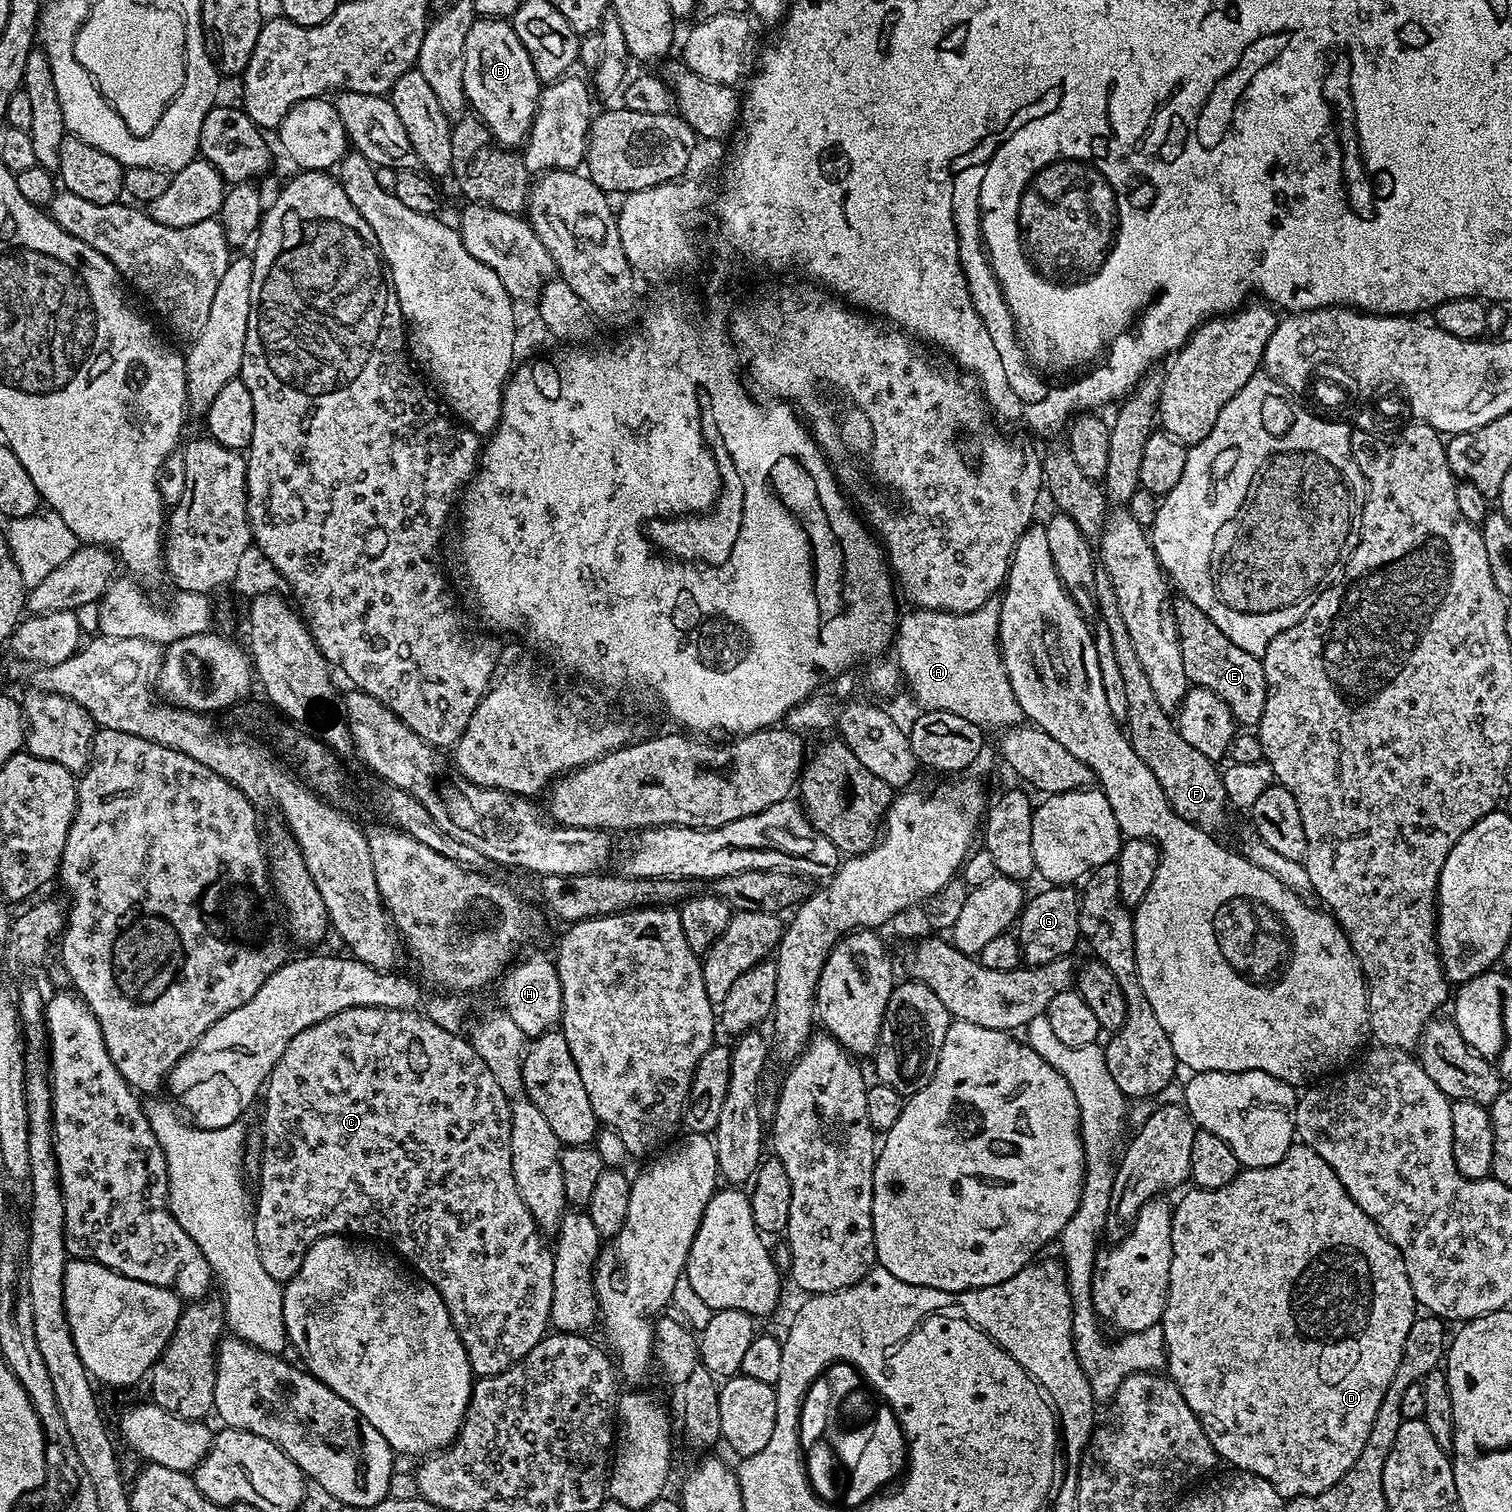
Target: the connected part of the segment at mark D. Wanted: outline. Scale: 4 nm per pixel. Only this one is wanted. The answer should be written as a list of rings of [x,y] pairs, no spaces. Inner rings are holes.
[[[1299,1142],[1293,1143],[1290,1151],[1282,1158],[1282,1162],[1278,1162],[1274,1166],[1244,1168],[1237,1172],[1235,1178],[1226,1186],[1221,1188],[1193,1187],[1191,1191],[1186,1193],[1180,1201],[1175,1201],[1172,1209],[1170,1286],[1168,1287],[1168,1297],[1166,1298],[1162,1321],[1164,1349],[1168,1352],[1167,1375],[1178,1386],[1182,1398],[1186,1398],[1186,1406],[1190,1406],[1190,1410],[1194,1410],[1198,1422],[1204,1428],[1204,1433],[1210,1438],[1216,1455],[1221,1461],[1229,1460],[1232,1463],[1231,1467],[1233,1469],[1253,1472],[1255,1476],[1260,1476],[1266,1482],[1270,1482],[1270,1486],[1274,1486],[1274,1490],[1281,1498],[1322,1494],[1326,1490],[1330,1490],[1330,1486],[1338,1483],[1346,1474],[1346,1470],[1350,1470],[1350,1466],[1354,1466],[1354,1462],[1358,1462],[1358,1458],[1362,1454],[1362,1446],[1366,1446],[1366,1438],[1370,1438],[1370,1430],[1374,1426],[1374,1418],[1378,1414],[1378,1406],[1382,1406],[1382,1398],[1394,1378],[1394,1370],[1398,1370],[1398,1362],[1402,1362],[1402,1346],[1406,1346],[1406,1334],[1410,1334],[1410,1326],[1417,1318],[1418,1305],[1414,1298],[1414,1290],[1410,1286],[1410,1278],[1406,1274],[1406,1266],[1404,1265],[1402,1254],[1388,1241],[1388,1237],[1384,1235],[1380,1227],[1365,1214],[1362,1206],[1358,1206],[1358,1202],[1354,1202],[1354,1198],[1350,1198],[1346,1186],[1342,1186],[1338,1174],[1334,1174],[1332,1167],[1314,1149],[1307,1148],[1305,1144]]]

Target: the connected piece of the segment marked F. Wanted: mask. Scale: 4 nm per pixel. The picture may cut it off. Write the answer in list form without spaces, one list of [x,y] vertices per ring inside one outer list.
[[[1103,566],[1097,567],[1094,582],[1098,616],[1110,630],[1110,638],[1114,641],[1114,658],[1118,661],[1118,670],[1122,674],[1122,683],[1126,689],[1126,718],[1123,721],[1126,725],[1126,738],[1132,743],[1134,754],[1138,754],[1138,758],[1142,758],[1142,762],[1150,766],[1154,778],[1158,778],[1158,786],[1162,786],[1168,805],[1196,828],[1215,833],[1216,828],[1223,826],[1224,819],[1227,818],[1228,812],[1230,813],[1221,769],[1214,766],[1214,762],[1206,758],[1206,754],[1198,754],[1198,750],[1194,750],[1190,742],[1180,737],[1180,730],[1176,727],[1173,717],[1159,706],[1153,687],[1146,678],[1146,671],[1138,662],[1133,639],[1123,621],[1114,583]]]

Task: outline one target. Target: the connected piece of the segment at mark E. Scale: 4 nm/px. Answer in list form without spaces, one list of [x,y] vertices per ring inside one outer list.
[[[1183,598],[1177,600],[1176,605],[1174,603],[1171,605],[1170,613],[1175,620],[1182,661],[1189,681],[1195,687],[1205,688],[1218,694],[1218,698],[1222,698],[1222,702],[1226,702],[1226,706],[1230,706],[1232,717],[1236,720],[1237,725],[1259,725],[1262,710],[1266,706],[1266,674],[1261,657],[1246,654],[1246,650],[1242,650],[1242,646],[1234,646],[1234,642],[1230,642],[1230,638],[1226,638],[1226,634],[1222,634],[1222,630],[1218,630],[1218,626],[1214,626],[1214,622],[1210,622],[1210,618],[1206,614],[1202,614],[1202,610],[1198,610],[1198,606],[1194,606],[1194,602]]]

